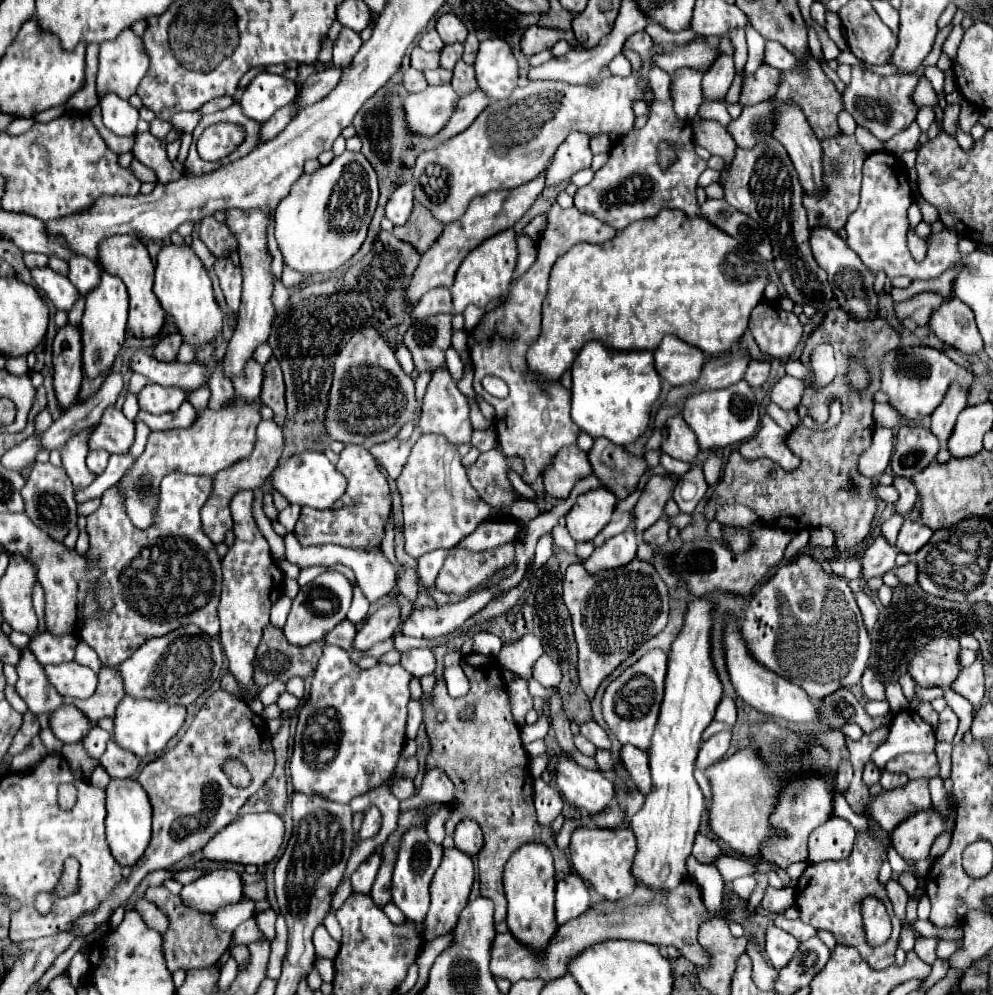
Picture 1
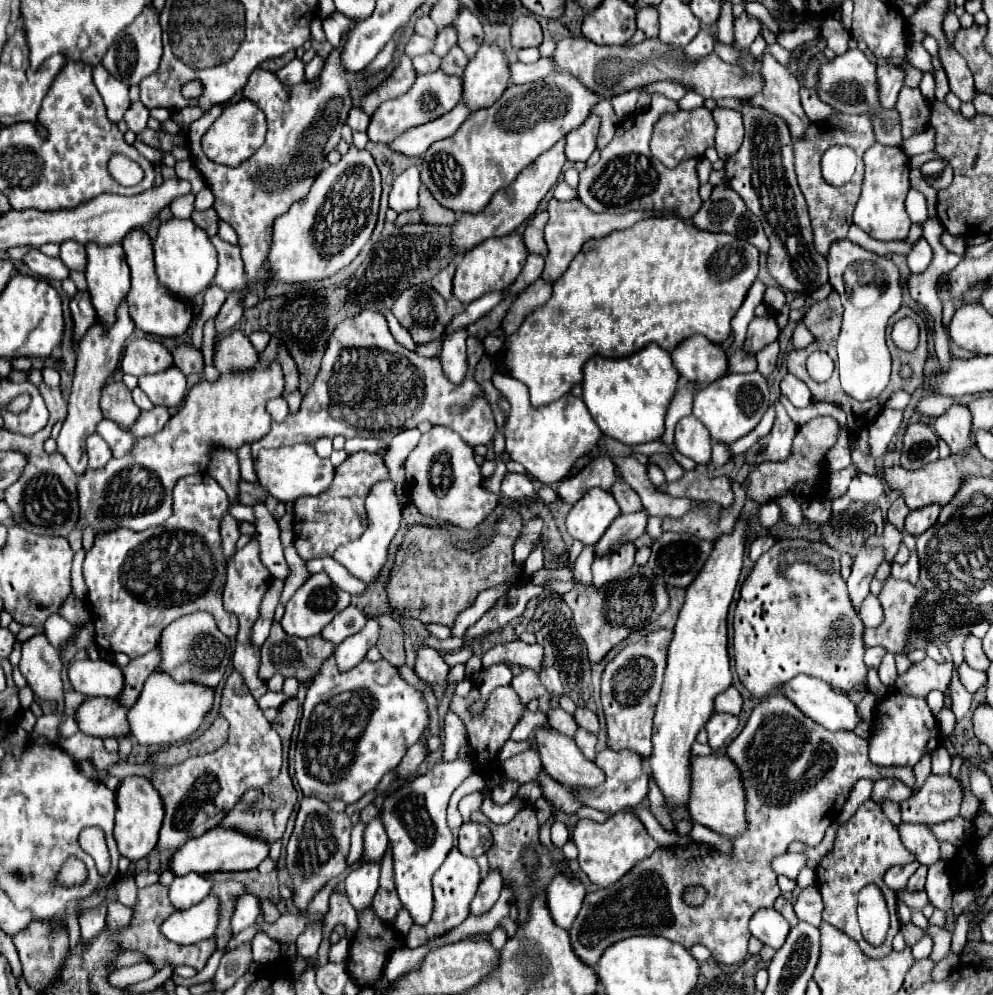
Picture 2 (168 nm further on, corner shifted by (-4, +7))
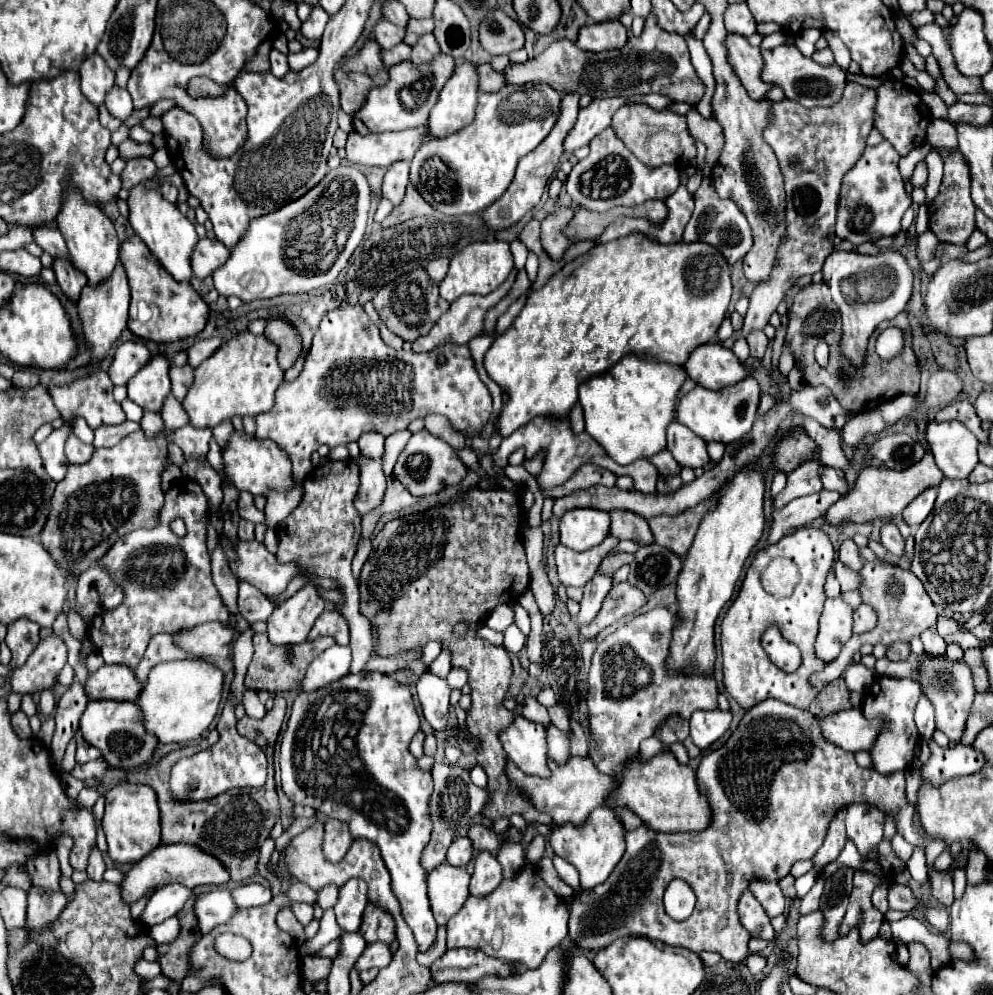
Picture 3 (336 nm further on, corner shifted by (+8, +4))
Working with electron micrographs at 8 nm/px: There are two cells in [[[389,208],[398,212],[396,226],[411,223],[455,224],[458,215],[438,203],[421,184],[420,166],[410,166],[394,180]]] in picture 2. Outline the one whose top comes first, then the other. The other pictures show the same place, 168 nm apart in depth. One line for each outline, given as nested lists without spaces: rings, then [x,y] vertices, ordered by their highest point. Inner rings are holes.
[[[410,166],[394,180],[389,194],[389,208],[398,214],[419,205],[420,166]]]
[[[421,184],[419,190],[419,205],[411,210],[399,213],[395,225],[407,225],[411,223],[432,223],[432,224],[455,224],[458,215],[442,204],[438,203],[430,193],[430,190]]]

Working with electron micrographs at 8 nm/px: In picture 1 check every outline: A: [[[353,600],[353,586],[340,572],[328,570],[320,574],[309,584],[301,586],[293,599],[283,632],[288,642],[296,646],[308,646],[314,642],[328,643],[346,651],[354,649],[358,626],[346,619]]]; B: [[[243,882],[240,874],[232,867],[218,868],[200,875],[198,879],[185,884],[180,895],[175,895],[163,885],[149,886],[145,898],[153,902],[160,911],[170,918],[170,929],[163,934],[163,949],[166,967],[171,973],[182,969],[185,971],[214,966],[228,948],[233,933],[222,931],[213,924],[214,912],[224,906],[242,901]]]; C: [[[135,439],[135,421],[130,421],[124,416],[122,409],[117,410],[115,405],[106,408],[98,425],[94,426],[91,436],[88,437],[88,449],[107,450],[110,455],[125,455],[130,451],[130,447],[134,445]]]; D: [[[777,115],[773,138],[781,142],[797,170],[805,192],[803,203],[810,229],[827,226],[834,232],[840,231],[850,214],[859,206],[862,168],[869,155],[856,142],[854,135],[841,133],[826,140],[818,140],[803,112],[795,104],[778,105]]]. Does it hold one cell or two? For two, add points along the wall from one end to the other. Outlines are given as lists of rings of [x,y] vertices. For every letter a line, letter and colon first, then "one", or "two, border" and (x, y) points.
A: two, border (345, 619), (342, 619), (325, 636), (324, 642)
B: two, border (180, 895), (185, 905), (212, 915)
C: one
D: two, border (821, 140), (822, 180), (826, 189), (821, 195), (805, 195)

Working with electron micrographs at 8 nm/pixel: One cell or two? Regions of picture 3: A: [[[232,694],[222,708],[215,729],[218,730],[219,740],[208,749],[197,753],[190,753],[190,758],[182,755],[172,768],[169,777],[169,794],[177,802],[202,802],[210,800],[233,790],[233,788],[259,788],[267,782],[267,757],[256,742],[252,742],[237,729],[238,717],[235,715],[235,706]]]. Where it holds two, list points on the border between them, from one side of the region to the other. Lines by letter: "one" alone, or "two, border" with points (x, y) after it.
A: one

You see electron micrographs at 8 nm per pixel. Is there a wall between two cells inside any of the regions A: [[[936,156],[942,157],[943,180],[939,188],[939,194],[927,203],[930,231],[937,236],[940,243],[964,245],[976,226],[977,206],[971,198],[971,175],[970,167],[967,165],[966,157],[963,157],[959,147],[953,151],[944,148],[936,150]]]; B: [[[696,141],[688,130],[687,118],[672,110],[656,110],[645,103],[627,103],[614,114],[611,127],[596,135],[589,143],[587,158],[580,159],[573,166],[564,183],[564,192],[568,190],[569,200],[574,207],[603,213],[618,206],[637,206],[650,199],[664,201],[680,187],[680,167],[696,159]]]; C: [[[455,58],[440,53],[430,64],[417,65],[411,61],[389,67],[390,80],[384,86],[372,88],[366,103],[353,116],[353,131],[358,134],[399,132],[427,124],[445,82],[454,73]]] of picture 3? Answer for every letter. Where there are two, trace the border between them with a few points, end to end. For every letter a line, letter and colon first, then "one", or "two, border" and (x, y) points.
A: one
B: two, border (611, 126), (614, 133), (642, 162), (650, 166), (667, 163), (679, 167)
C: one

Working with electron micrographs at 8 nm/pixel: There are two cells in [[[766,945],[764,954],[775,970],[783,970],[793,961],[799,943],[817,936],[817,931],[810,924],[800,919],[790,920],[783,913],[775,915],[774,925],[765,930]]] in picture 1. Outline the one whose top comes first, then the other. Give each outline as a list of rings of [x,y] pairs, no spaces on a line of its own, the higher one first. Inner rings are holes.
[[[783,913],[775,915],[774,925],[786,933],[792,934],[799,943],[809,941],[817,936],[817,931],[810,924],[802,922],[800,919],[790,920],[785,918]]]
[[[775,925],[766,929],[765,932],[766,945],[764,945],[763,953],[766,955],[767,961],[775,970],[785,969],[797,954],[798,940],[792,934],[786,933],[785,930],[781,930]]]

